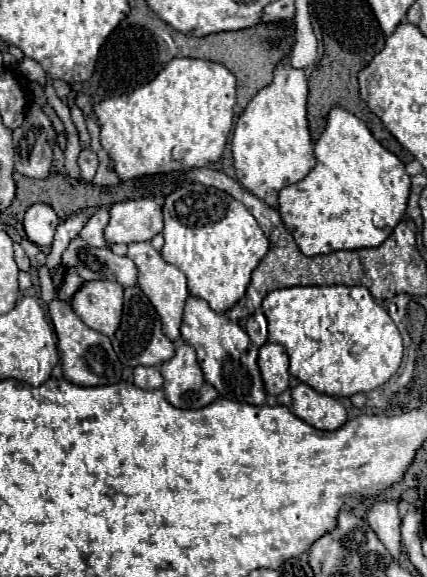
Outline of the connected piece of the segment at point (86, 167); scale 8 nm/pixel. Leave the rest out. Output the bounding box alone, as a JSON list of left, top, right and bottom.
[77,148,97,182]

